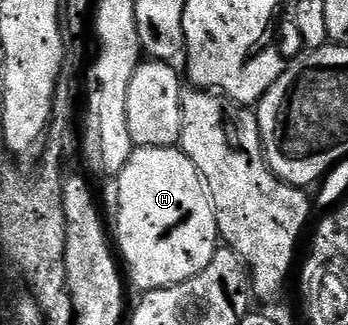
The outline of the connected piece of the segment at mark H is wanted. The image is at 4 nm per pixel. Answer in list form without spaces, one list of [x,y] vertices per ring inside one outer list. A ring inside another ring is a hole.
[[[178,146],[173,148],[135,148],[130,153],[128,162],[122,167],[121,172],[117,173],[116,180],[118,180],[118,240],[116,236],[116,248],[120,256],[120,251],[122,251],[123,257],[121,256],[121,259],[124,264],[124,259],[126,259],[126,264],[130,267],[129,283],[131,280],[138,287],[138,290],[151,292],[157,288],[176,286],[180,282],[188,282],[192,278],[196,278],[200,274],[200,270],[204,270],[208,266],[208,262],[212,262],[212,254],[220,246],[218,227],[214,217],[214,204],[210,200],[209,192],[206,191],[206,185],[202,183],[202,176],[198,173],[198,167],[182,153],[181,147]]]

